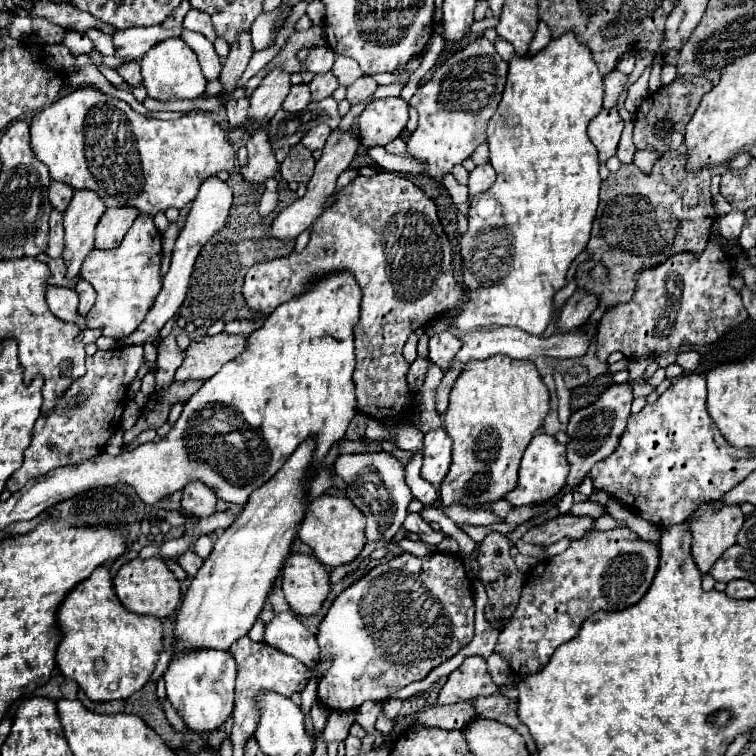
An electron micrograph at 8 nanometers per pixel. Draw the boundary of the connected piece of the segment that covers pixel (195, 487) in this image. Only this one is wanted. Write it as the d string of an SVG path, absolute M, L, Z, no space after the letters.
M192 482L184 488L182 496L182 508L196 516L198 520L210 518L216 512L216 502L218 498L210 488L206 488L202 482Z

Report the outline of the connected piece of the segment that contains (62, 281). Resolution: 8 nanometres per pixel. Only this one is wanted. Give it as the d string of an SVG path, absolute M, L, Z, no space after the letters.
M42 254L42 256L38 256L38 260L50 266L48 284L52 284L52 286L70 286L70 288L74 288L76 282L80 280L80 276L76 276L74 280L66 280L66 264L64 264L62 258L50 258L48 254Z

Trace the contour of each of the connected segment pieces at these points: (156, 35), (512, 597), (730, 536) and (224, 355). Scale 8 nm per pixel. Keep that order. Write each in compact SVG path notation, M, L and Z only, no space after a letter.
M150 26L150 28L128 28L128 30L116 30L112 34L112 42L116 48L116 56L120 58L134 58L140 60L140 56L144 56L154 44L172 38L172 36L180 36L182 28L174 28L174 30L164 30L162 26Z
M490 532L480 544L478 544L478 564L480 564L480 580L486 586L488 592L488 604L486 604L486 618L490 620L490 624L498 630L502 630L510 616L516 610L518 598L520 598L520 590L522 590L522 572L514 566L514 558L510 556L510 548L512 542L508 536L500 534L500 532Z
M708 500L708 502L702 502L694 510L688 524L690 524L690 534L692 534L690 544L692 544L694 562L696 562L698 570L702 574L706 574L710 570L710 566L720 558L720 554L726 548L730 548L732 544L736 544L736 534L744 524L744 514L742 514L740 506L728 506L728 504L722 504L722 502L716 502L716 500Z
M224 332L216 336L194 338L186 350L184 364L176 370L174 380L208 380L228 360L234 360L246 348L244 336L228 336Z

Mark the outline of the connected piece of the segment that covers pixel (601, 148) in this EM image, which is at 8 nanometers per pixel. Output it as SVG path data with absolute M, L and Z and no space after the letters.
M602 108L598 116L594 116L594 120L588 124L588 136L598 148L600 162L606 162L610 156L614 156L622 128L624 122L616 108Z

